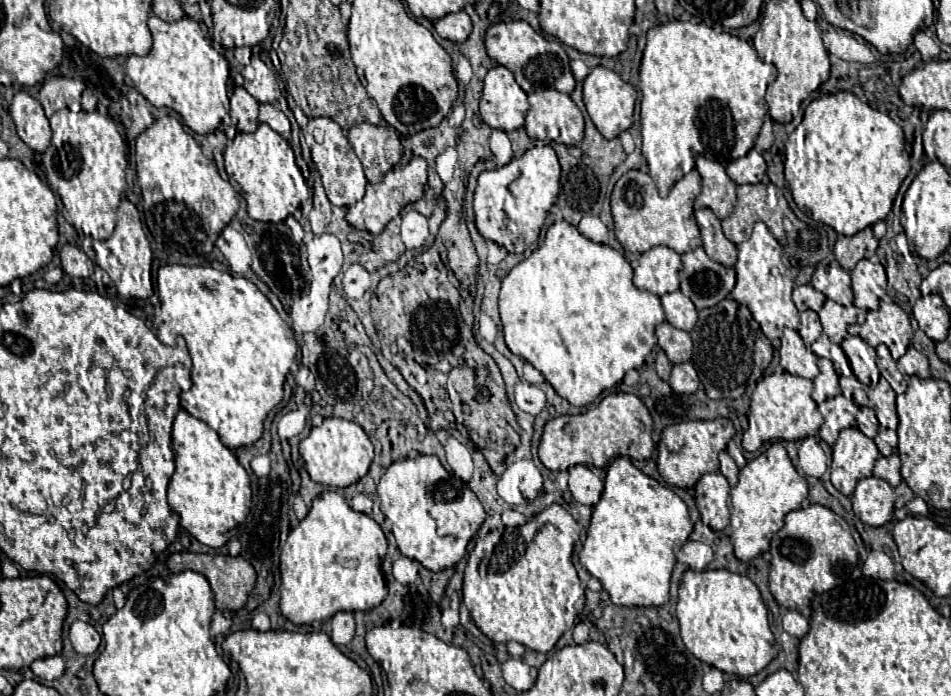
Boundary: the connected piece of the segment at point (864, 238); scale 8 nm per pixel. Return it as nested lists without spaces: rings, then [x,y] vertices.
[[[867,227],[853,236],[839,236],[835,242],[835,258],[845,270],[853,270],[861,259],[876,261],[877,248],[878,240],[871,227]]]

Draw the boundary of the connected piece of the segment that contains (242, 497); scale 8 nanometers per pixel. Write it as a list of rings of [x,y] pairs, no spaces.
[[[179,410],[173,422],[175,474],[169,482],[169,506],[179,514],[181,526],[201,544],[221,548],[231,530],[245,522],[251,506],[251,482],[235,453],[223,446],[219,434],[205,422]]]

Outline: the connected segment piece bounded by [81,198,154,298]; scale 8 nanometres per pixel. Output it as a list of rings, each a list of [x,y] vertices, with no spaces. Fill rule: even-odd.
[[[127,198],[121,200],[117,216],[119,216],[119,220],[117,220],[115,232],[109,240],[98,241],[93,240],[91,237],[85,237],[81,249],[99,266],[95,250],[109,248],[111,250],[111,274],[109,276],[115,282],[119,296],[123,296],[123,298],[149,298],[153,294],[154,288],[154,286],[151,286],[151,258],[153,258],[153,254],[151,254],[149,240],[143,232],[141,216],[139,216],[137,208]]]

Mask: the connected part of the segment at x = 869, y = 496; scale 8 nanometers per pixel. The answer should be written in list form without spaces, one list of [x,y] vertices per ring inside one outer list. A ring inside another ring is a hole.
[[[869,476],[857,482],[851,502],[853,512],[863,524],[883,526],[893,516],[895,492],[885,480]]]

